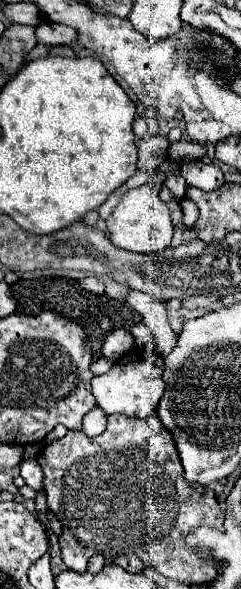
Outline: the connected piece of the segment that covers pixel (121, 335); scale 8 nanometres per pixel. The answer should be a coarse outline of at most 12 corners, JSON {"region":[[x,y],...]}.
{"region":[[116,328],[104,346],[102,356],[114,358],[134,348],[134,336]]}

